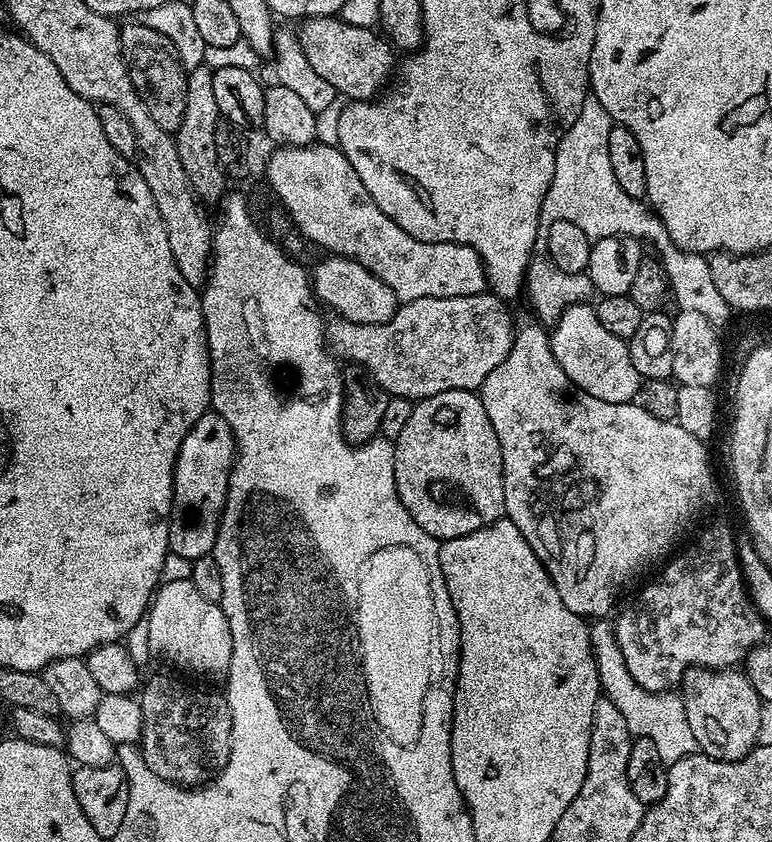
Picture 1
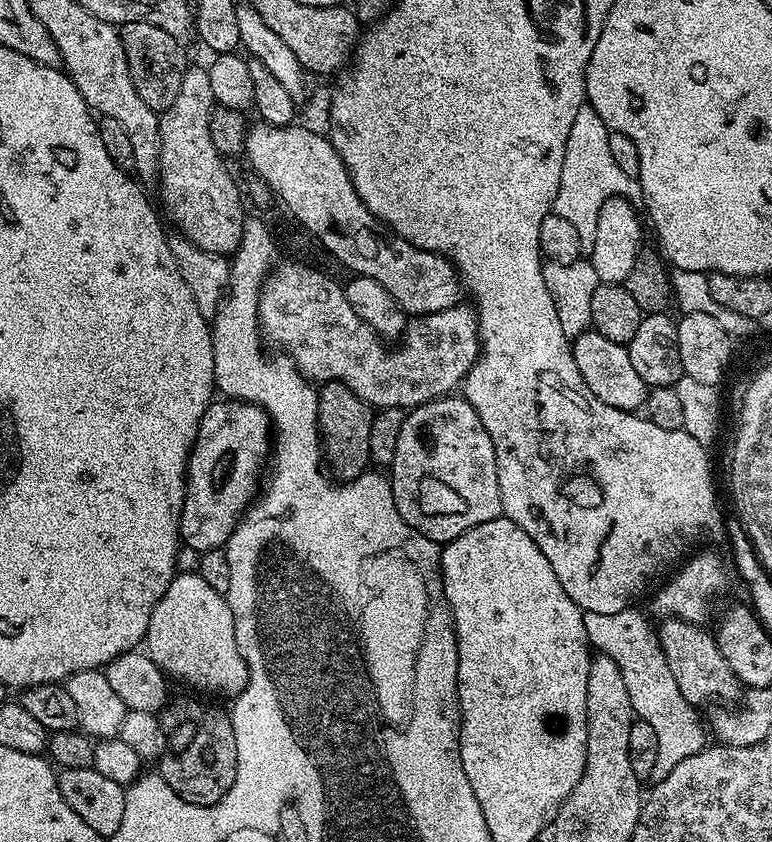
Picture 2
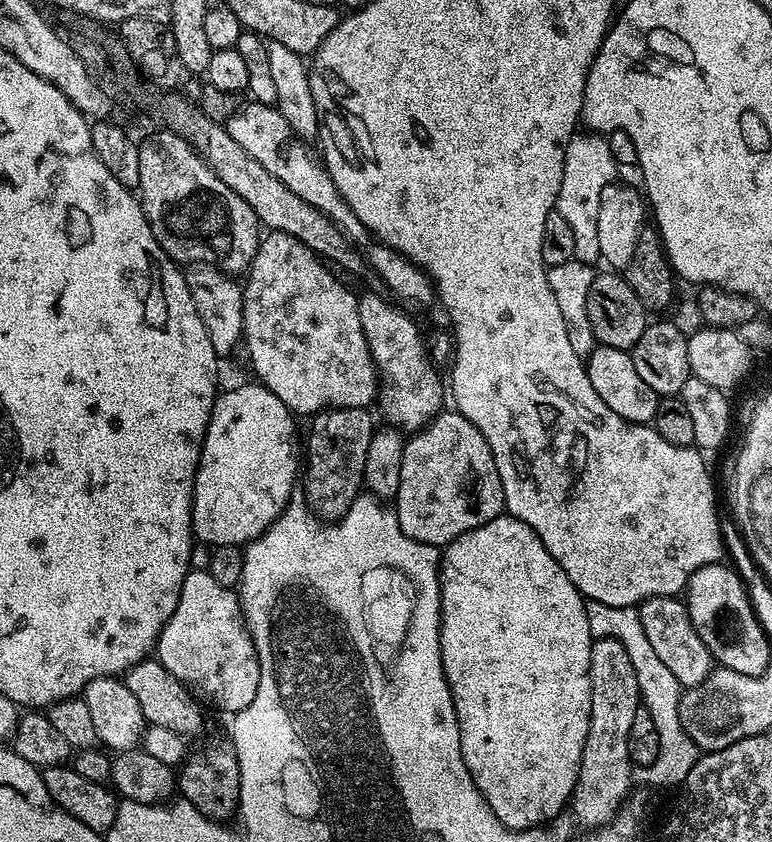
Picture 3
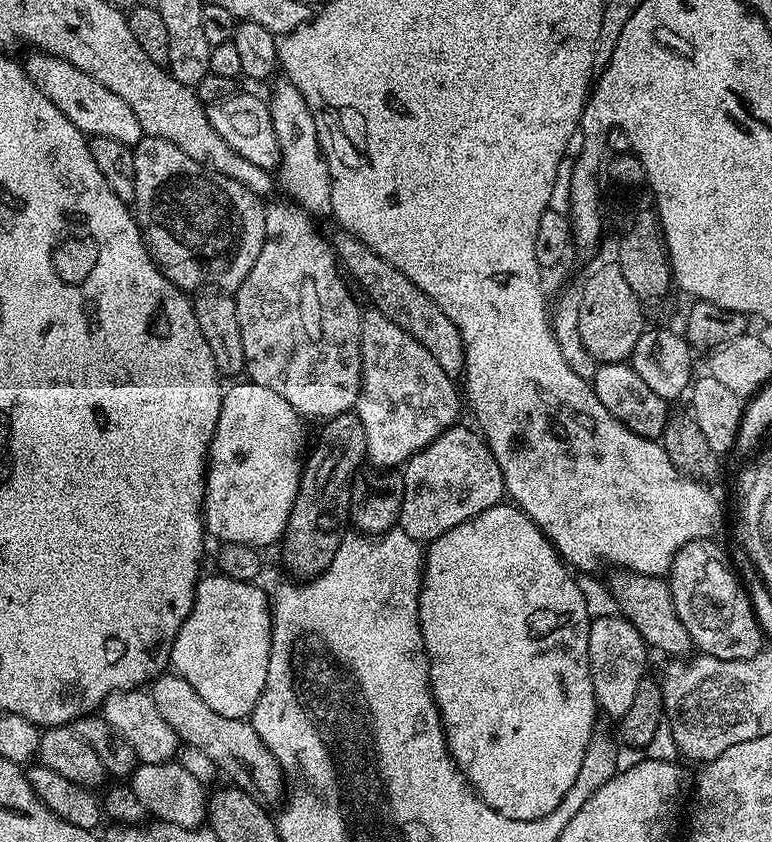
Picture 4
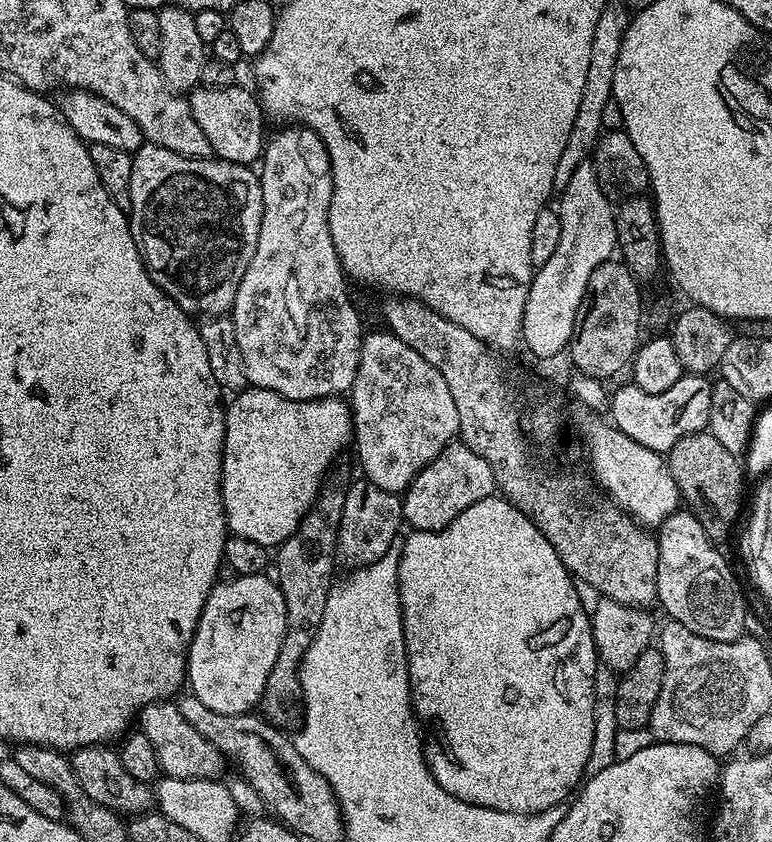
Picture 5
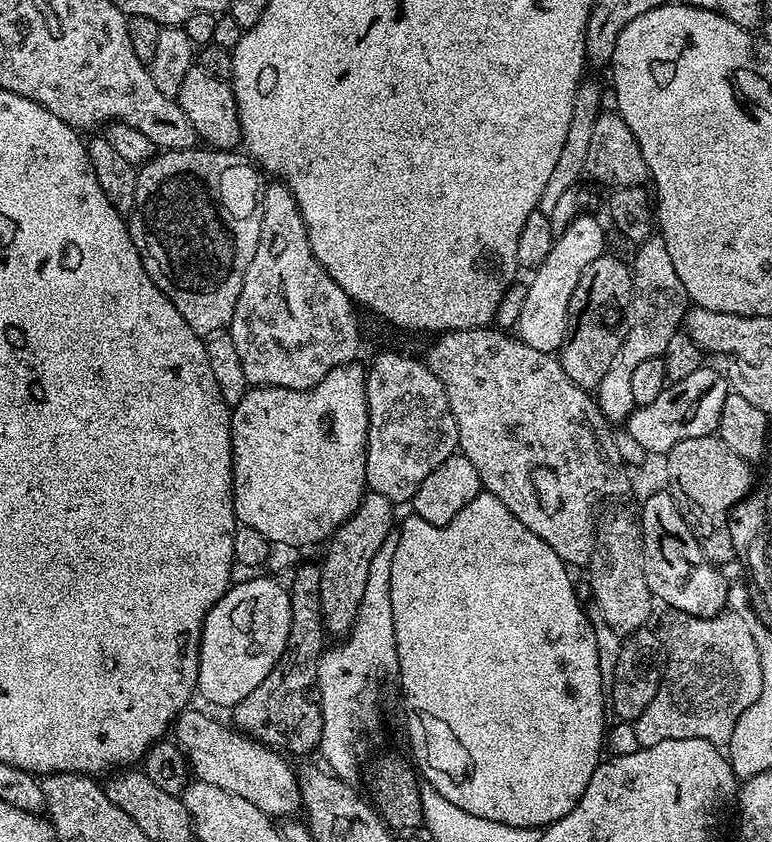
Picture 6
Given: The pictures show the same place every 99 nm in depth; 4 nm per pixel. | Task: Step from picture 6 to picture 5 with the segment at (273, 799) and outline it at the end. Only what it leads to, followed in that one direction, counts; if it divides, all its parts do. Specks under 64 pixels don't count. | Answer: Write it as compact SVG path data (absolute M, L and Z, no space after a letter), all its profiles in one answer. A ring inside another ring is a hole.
M155 700L146 705L138 713L138 728L150 738L150 746L154 746L154 754L160 763L165 776L174 778L194 778L210 780L219 777L226 765L226 758L198 730L182 716L179 707L168 700Z

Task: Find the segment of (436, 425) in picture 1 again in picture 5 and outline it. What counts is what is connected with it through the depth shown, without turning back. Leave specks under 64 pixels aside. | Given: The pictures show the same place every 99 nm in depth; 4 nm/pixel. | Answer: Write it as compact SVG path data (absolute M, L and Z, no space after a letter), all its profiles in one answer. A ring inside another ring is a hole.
M462 442L450 443L442 454L438 454L438 458L434 458L434 462L427 464L412 479L412 485L403 493L407 527L417 532L442 530L450 526L450 522L454 522L454 518L458 518L466 506L474 506L474 502L482 502L482 498L496 491L496 479L494 470L490 470L490 462L486 462L482 454L474 454L474 450Z

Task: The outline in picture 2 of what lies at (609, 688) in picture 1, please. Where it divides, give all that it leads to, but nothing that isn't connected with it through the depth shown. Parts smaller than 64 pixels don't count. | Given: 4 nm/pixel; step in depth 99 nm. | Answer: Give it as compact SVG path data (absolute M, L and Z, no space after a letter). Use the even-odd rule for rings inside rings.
M629 606L618 614L584 613L584 625L588 635L588 643L597 653L614 658L618 662L618 670L622 670L622 678L626 681L626 690L630 690L632 711L637 717L650 722L654 734L658 734L658 762L654 762L651 774L653 781L666 778L682 758L690 758L690 754L698 754L706 747L704 728L696 717L697 709L682 698L682 690L678 690L678 682L674 682L674 674L670 674L670 666L660 649L659 641L648 626L648 620L635 607Z

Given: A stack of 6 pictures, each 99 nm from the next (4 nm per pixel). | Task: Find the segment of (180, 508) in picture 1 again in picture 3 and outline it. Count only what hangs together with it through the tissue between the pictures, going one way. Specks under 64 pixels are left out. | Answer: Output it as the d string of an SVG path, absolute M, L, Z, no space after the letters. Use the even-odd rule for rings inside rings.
M251 383L240 384L229 392L221 391L206 426L200 465L192 487L192 531L195 539L207 546L246 546L258 539L288 507L293 499L292 487L298 484L293 413L263 384Z

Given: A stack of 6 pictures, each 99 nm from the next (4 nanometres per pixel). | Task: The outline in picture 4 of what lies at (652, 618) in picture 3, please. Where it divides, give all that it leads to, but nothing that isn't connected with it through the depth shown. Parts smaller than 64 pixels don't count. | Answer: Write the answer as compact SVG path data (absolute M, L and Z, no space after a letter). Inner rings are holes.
M623 570L613 573L610 591L616 599L619 615L632 623L634 630L638 630L649 649L656 651L657 648L658 651L672 656L668 658L687 657L693 651L694 645L686 626L682 626L682 618L678 618L678 610L674 610L674 598L668 589L667 579Z

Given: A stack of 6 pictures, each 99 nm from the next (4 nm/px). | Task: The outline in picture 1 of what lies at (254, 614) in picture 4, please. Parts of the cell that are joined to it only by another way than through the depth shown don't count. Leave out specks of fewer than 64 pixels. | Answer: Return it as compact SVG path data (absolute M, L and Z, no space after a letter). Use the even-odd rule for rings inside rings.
M191 579L182 581L163 581L156 589L146 613L149 624L149 650L157 660L165 660L177 673L189 672L192 676L220 676L223 677L230 666L232 657L232 635L230 626L226 622L226 614L219 604L206 602L198 590L194 590Z

